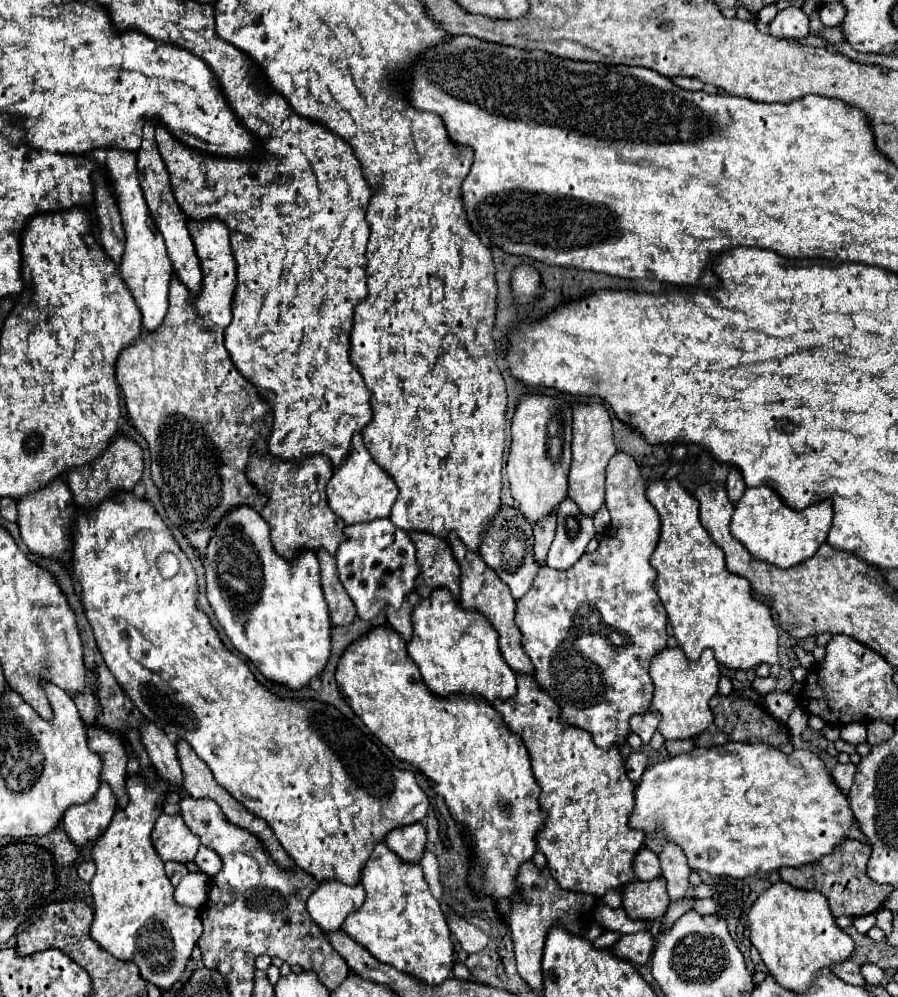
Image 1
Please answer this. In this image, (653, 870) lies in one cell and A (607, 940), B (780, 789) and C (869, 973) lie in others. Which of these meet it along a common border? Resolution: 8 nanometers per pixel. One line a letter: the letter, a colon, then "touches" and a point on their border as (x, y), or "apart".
A: apart
B: touches (650, 850)
C: apart

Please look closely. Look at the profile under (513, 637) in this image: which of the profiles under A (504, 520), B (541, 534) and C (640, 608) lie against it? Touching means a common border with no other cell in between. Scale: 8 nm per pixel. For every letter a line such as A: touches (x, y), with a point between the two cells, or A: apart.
A: touches (498, 576)
B: apart
C: touches (521, 639)

